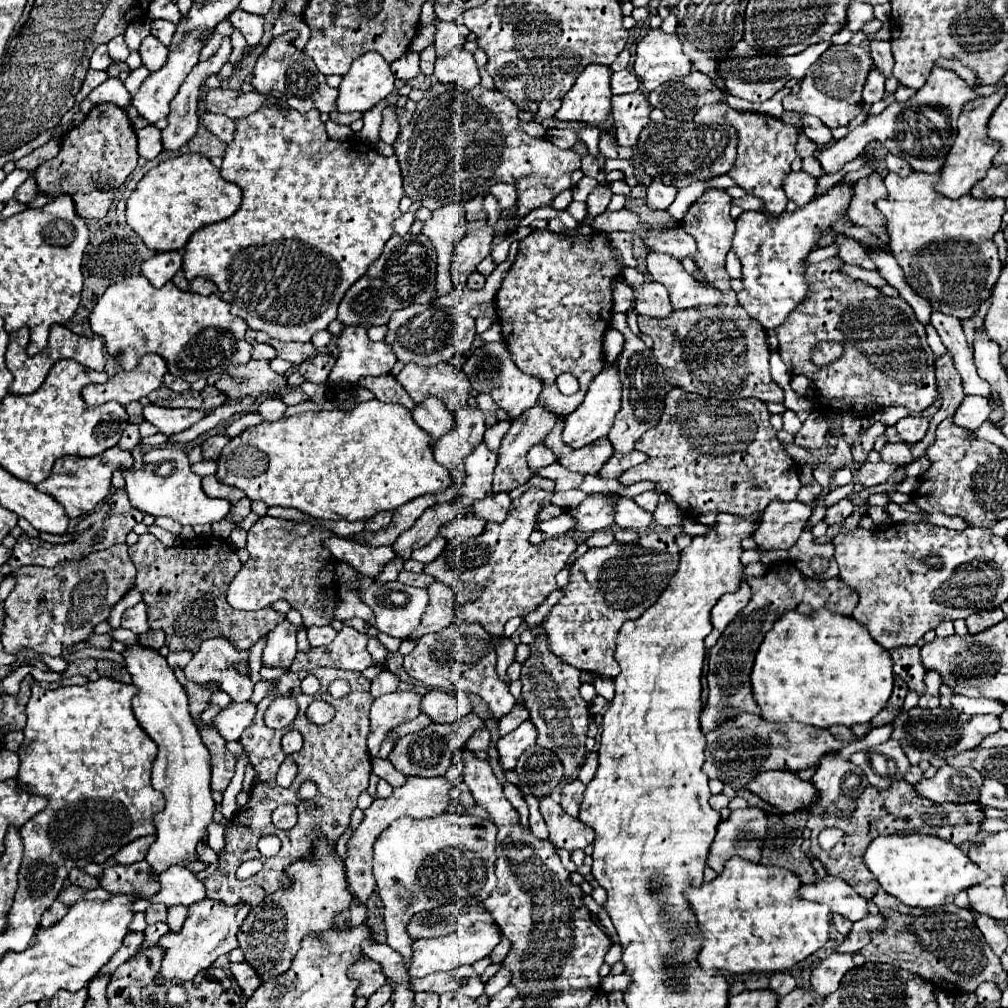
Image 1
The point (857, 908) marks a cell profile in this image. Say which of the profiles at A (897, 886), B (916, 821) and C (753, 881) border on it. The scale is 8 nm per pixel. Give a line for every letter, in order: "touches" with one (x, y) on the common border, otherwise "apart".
A: apart
B: touches (849, 885)
C: touches (811, 900)

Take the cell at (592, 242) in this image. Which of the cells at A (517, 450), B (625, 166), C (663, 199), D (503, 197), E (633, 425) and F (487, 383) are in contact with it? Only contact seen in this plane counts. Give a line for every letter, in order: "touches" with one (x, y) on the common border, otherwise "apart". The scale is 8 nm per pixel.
A: touches (548, 410)
B: apart
C: apart
D: apart
E: touches (611, 318)
F: touches (522, 369)

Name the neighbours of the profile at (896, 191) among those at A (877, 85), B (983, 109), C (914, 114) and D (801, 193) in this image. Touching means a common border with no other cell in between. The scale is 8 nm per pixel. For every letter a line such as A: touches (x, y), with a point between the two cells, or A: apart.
A: apart
B: touches (946, 196)
C: touches (926, 172)
D: apart

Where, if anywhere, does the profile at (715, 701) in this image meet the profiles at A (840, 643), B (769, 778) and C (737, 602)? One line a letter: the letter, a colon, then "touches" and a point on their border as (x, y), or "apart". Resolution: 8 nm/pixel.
A: touches (770, 629)
B: apart
C: touches (744, 607)

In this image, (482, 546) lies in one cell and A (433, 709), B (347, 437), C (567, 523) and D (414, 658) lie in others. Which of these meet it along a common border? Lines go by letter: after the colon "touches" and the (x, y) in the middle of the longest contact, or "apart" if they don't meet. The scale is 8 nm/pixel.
A: apart
B: apart
C: touches (557, 536)
D: touches (480, 626)

